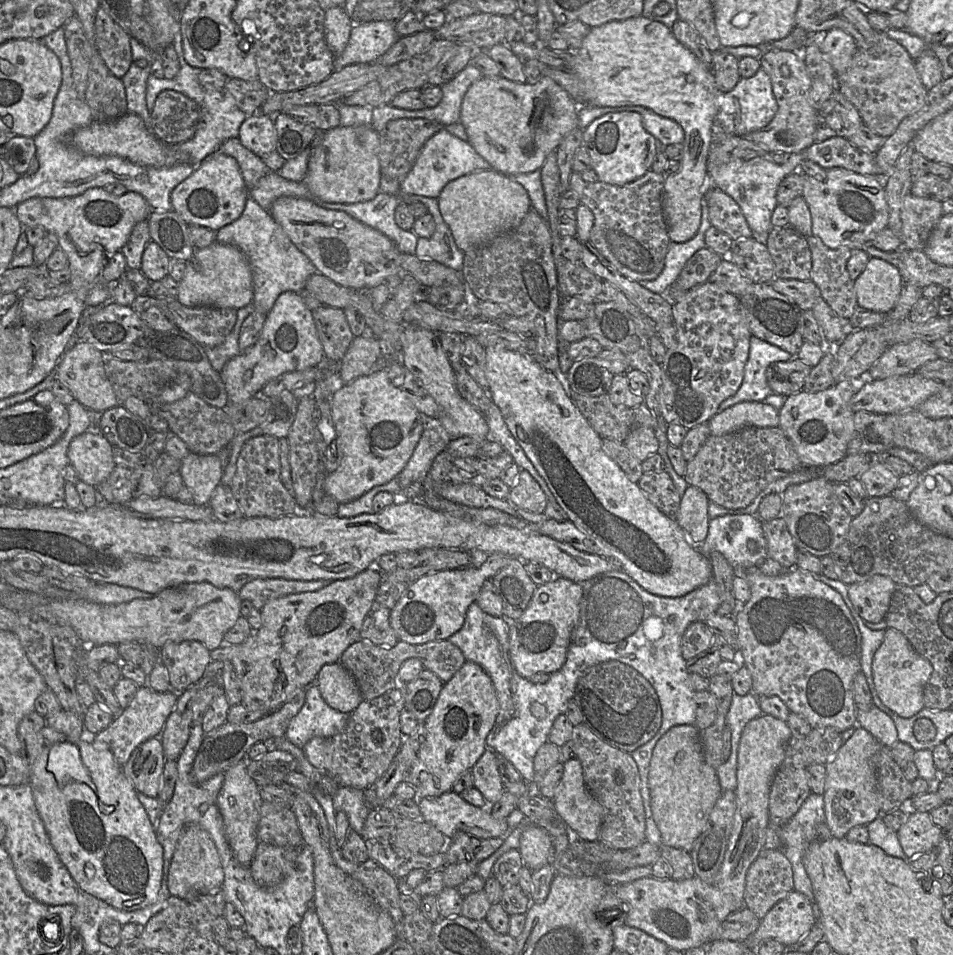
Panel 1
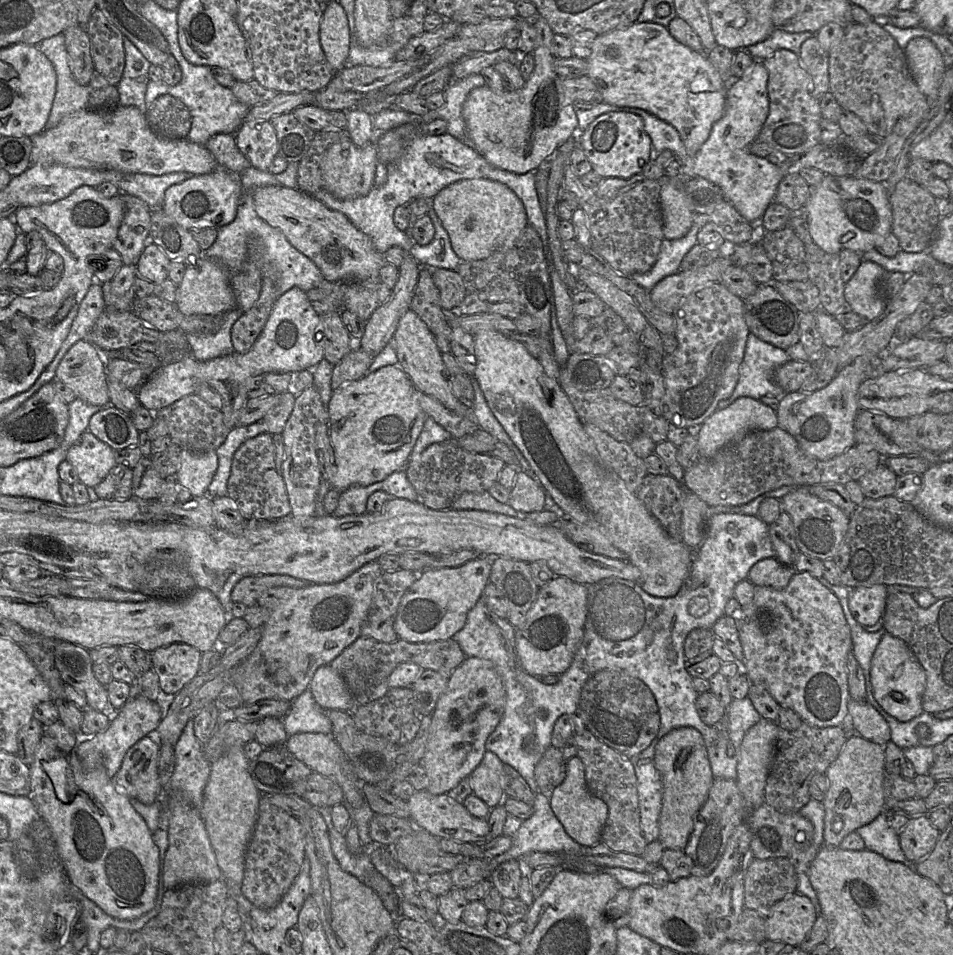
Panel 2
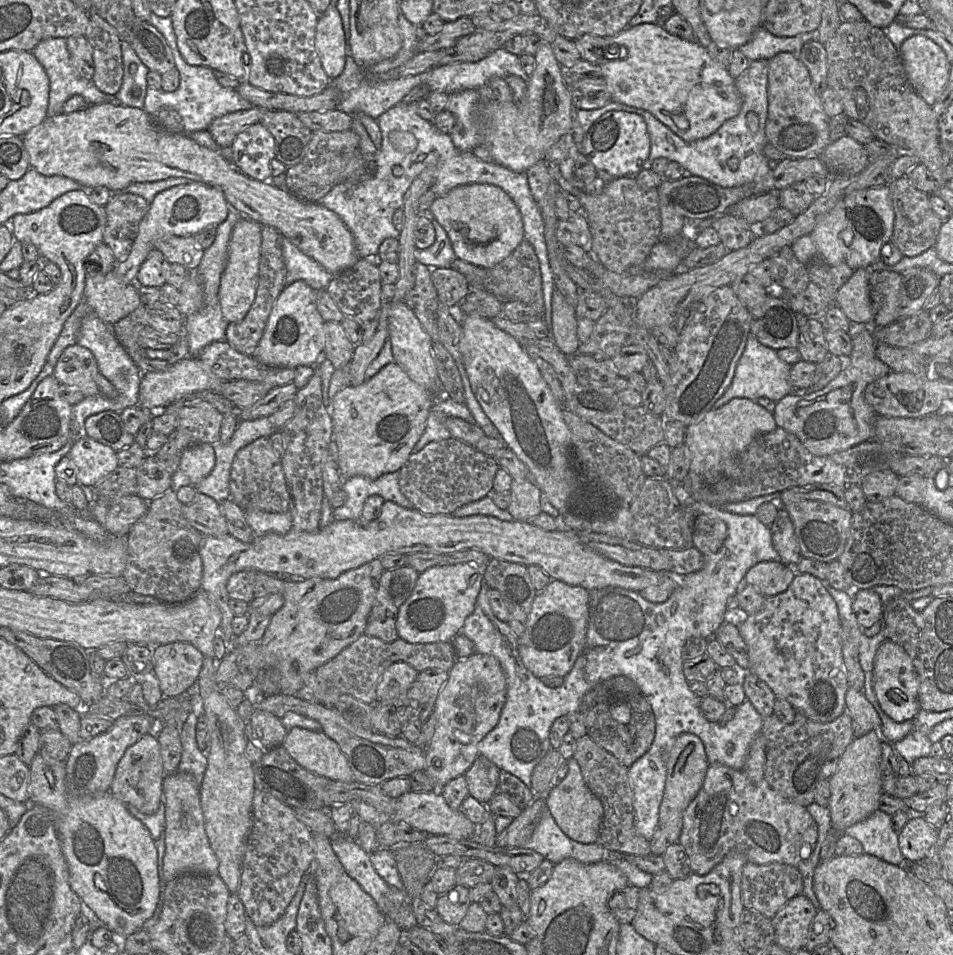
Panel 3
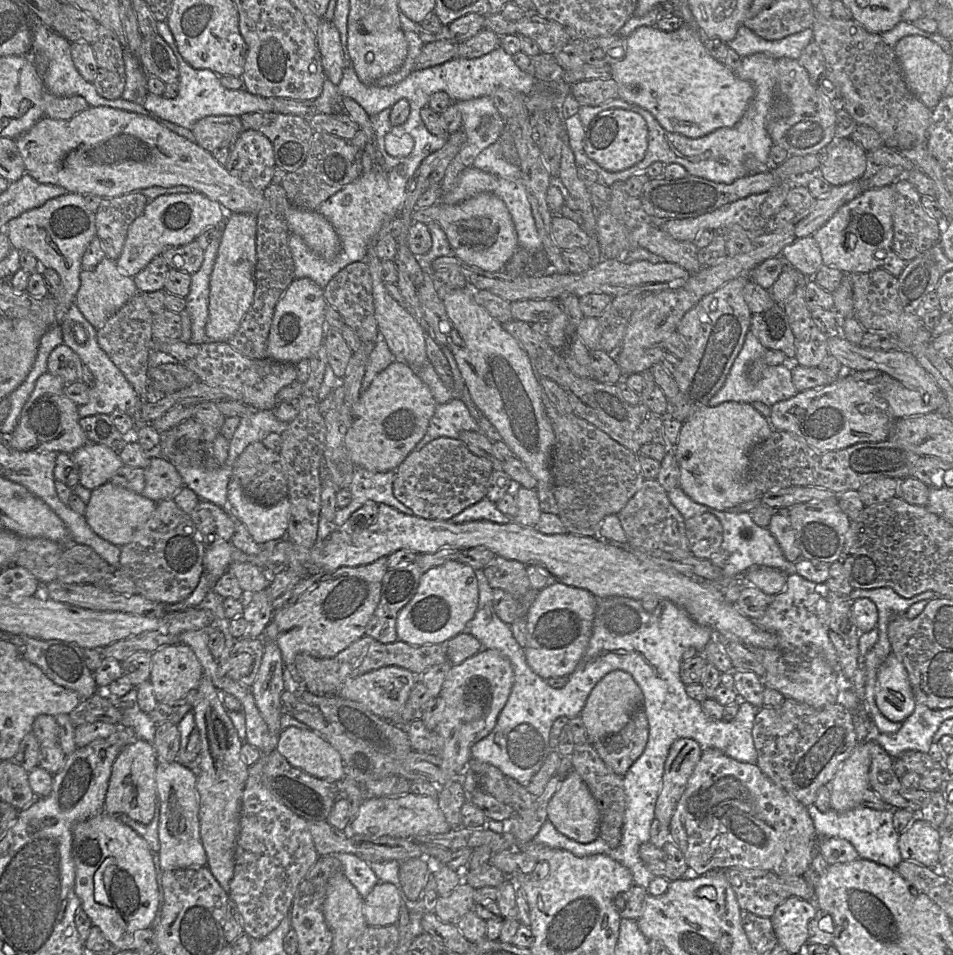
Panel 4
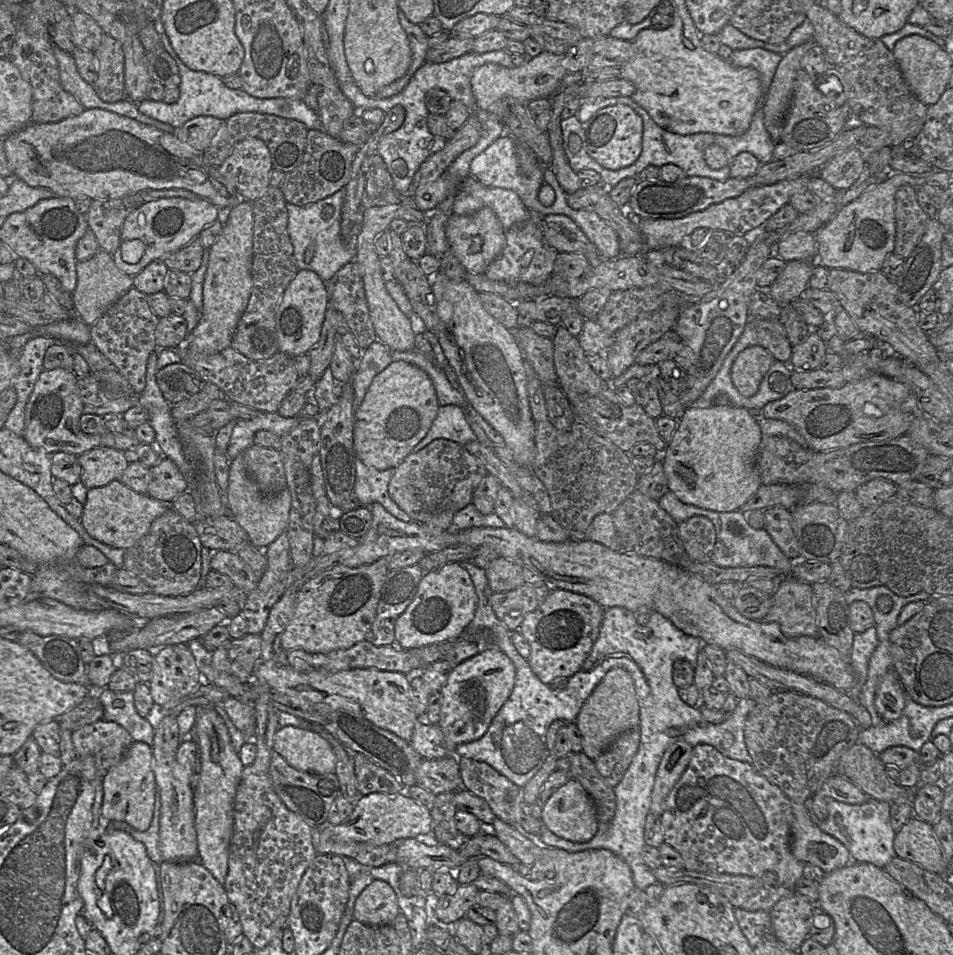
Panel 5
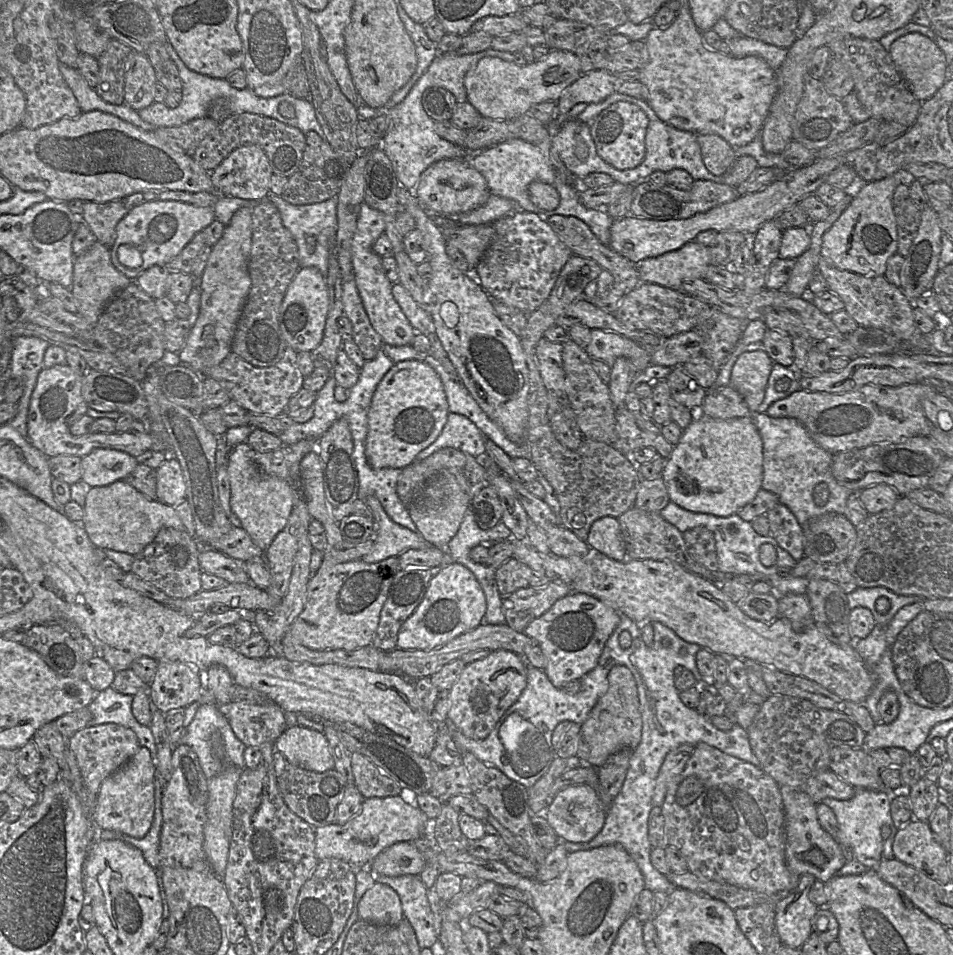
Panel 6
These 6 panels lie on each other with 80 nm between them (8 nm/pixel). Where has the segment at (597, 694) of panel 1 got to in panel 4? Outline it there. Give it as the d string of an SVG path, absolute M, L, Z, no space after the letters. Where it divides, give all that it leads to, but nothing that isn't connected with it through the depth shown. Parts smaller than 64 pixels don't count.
M641 707L623 729L601 738L593 746L614 773L624 776L643 753L648 737L648 718Z

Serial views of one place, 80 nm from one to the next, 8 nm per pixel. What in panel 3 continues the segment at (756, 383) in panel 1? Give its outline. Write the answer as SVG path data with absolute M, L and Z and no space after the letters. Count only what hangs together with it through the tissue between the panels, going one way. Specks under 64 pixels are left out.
M749 333L743 354L737 363L733 381L722 397L715 402L713 409L719 409L734 398L756 401L766 397L775 402L781 400L795 391L790 383L790 368L791 365L778 357L777 350L761 344L752 333Z

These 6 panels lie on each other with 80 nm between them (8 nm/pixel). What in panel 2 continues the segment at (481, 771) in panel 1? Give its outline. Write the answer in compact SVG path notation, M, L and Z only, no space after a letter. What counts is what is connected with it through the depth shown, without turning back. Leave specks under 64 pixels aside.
M486 750L480 764L468 777L472 793L483 800L489 808L502 804L505 799L503 764L495 753Z

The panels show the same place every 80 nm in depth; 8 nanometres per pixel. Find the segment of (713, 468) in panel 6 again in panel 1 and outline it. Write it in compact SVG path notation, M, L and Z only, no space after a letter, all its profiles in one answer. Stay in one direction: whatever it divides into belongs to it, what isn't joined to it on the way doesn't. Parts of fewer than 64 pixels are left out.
M740 402L717 413L708 422L710 435L721 436L744 427L778 427L779 411L764 402Z

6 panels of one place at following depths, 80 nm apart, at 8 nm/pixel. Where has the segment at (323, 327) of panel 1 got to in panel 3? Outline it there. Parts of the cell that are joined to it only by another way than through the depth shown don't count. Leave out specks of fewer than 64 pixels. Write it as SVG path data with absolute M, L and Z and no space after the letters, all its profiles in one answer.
M326 321L324 331L325 357L332 362L336 370L346 367L353 357L355 345L349 340L342 322Z

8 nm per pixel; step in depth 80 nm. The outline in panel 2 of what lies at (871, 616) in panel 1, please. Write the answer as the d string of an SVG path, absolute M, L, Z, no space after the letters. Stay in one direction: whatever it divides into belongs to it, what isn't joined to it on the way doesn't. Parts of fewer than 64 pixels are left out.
M876 584L870 587L857 587L849 592L849 608L862 626L873 626L883 617L888 592L887 586Z

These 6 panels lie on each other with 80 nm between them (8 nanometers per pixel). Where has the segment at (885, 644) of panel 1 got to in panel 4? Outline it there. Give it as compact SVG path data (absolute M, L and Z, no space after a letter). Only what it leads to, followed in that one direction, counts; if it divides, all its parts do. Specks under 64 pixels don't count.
M892 652L878 668L875 701L880 712L892 722L903 722L915 709L908 673Z

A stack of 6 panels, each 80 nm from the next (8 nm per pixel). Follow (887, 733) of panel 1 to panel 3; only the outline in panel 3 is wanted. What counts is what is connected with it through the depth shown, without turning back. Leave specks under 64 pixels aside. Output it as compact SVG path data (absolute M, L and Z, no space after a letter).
M849 686L845 695L846 711L866 733L876 731L881 737L881 719L863 692Z

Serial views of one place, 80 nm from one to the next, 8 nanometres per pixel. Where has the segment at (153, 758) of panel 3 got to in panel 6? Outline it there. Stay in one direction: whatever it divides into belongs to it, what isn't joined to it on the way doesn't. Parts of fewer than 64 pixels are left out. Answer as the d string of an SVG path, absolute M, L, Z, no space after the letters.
M141 746L133 757L102 782L93 811L94 824L102 830L143 838L154 817L154 774L155 764L151 753L148 748Z

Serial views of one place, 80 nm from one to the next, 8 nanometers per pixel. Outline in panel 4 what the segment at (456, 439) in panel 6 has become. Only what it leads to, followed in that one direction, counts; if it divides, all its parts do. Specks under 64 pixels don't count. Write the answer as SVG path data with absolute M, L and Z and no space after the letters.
M457 397L444 404L438 404L424 437L414 451L439 437L459 439L462 431L479 431L479 425L471 416L465 404Z

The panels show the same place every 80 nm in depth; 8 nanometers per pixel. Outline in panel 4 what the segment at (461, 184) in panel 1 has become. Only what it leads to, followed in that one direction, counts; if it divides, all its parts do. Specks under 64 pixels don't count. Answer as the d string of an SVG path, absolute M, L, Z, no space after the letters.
M481 193L454 205L439 200L430 207L416 206L412 220L425 224L432 221L439 223L446 233L453 255L488 272L502 271L520 247L515 225L505 202L491 193Z

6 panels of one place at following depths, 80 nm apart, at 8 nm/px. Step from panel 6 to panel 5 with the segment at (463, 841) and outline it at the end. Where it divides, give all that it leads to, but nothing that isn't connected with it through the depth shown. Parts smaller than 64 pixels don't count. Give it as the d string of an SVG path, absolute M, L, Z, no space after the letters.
M444 792L436 796L431 811L432 831L439 844L446 844L455 838L460 831L456 828L455 814L457 808L454 801L455 792Z

